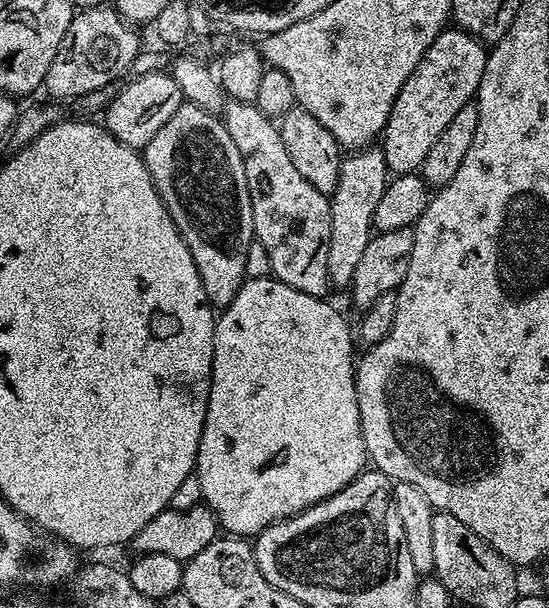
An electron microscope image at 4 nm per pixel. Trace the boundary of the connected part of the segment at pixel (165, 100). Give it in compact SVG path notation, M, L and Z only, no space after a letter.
M160 70L132 81L128 88L121 89L116 96L114 93L108 99L101 120L107 132L113 134L113 138L125 142L125 146L142 150L149 142L153 142L153 134L157 134L157 130L161 130L161 126L165 126L165 122L173 118L173 114L185 101L181 86L177 86L170 71Z

